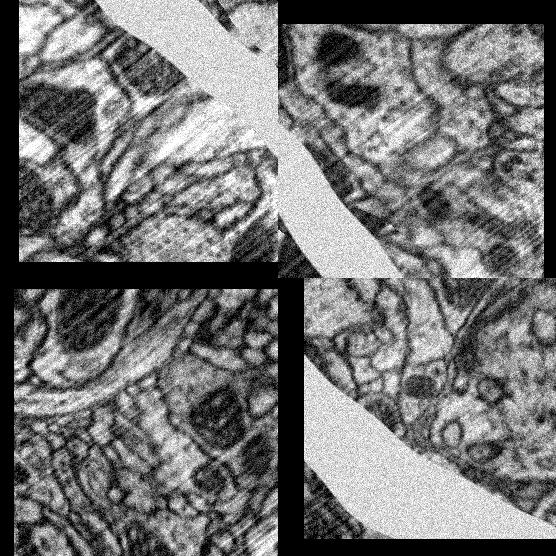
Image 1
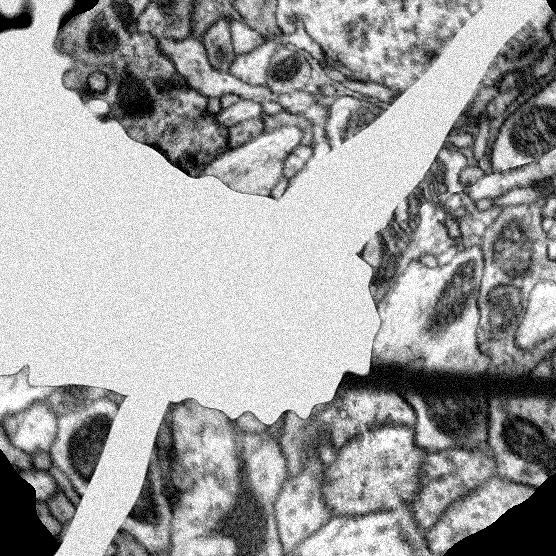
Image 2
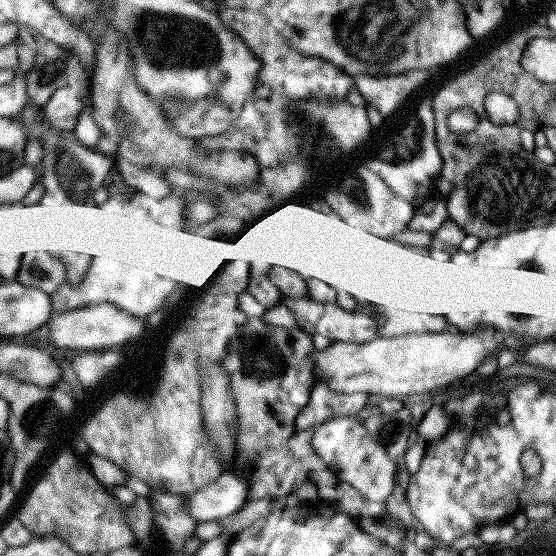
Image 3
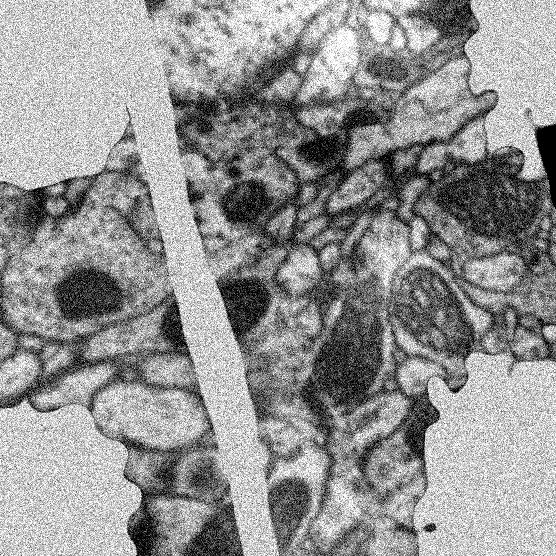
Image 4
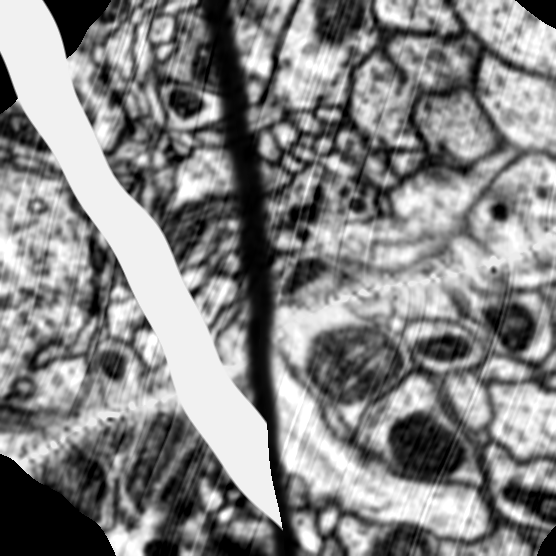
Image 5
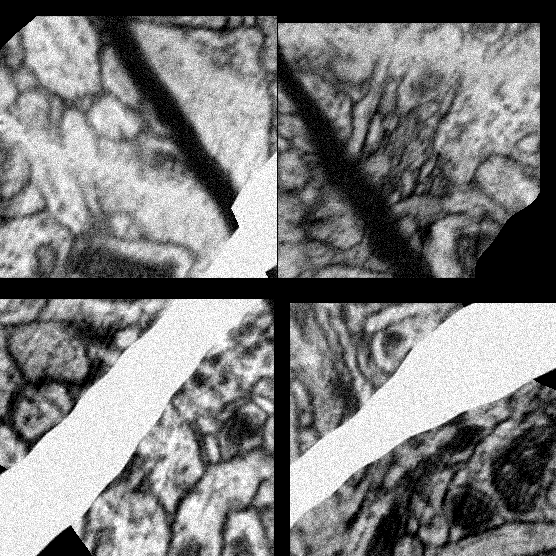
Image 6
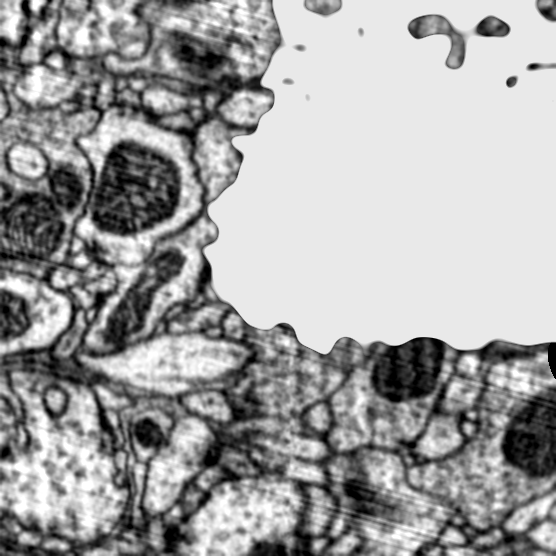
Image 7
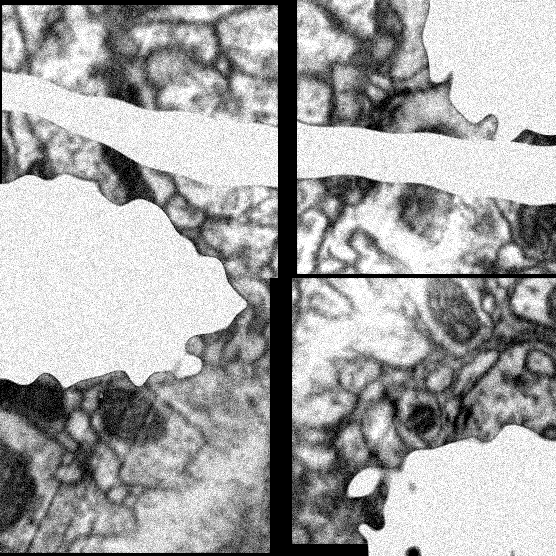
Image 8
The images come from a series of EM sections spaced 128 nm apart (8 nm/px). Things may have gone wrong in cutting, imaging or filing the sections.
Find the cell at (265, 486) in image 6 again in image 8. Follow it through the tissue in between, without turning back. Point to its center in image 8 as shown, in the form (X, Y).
(444, 291)

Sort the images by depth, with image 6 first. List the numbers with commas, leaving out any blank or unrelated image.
6, 5, 1, 2, 8, 7, 3, 4

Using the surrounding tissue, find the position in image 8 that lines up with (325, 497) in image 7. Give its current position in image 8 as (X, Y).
(223, 517)

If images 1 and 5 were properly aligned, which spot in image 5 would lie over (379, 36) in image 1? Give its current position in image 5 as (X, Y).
(549, 153)

